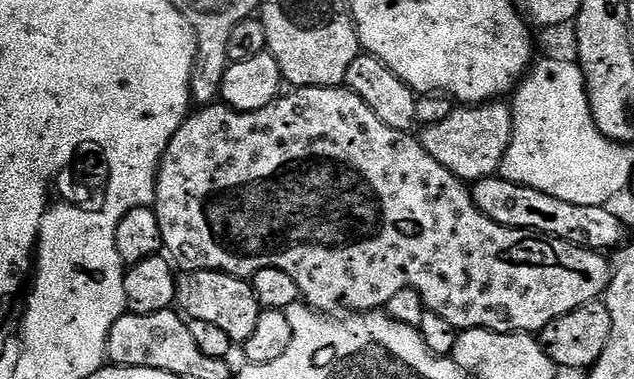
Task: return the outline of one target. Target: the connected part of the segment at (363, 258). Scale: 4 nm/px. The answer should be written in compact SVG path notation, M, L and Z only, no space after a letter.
M297 87L289 92L293 93L287 94L288 92L286 92L284 95L278 96L277 100L267 103L267 107L263 107L259 111L251 111L250 113L241 113L238 109L233 109L230 105L224 103L214 103L198 108L196 111L190 112L189 116L185 118L185 121L179 127L179 131L175 131L171 143L167 143L167 151L163 155L161 167L157 171L157 200L155 208L157 210L157 218L159 219L159 227L163 231L164 252L168 254L172 264L178 270L210 269L211 271L230 273L236 277L249 279L252 278L253 274L263 271L267 267L275 267L279 271L287 271L287 275L291 275L291 279L295 279L295 287L299 287L305 304L316 309L318 313L328 313L330 315L352 315L355 313L381 311L384 310L387 302L398 291L414 289L415 291L419 291L419 295L423 299L428 312L435 315L443 315L443 319L447 319L447 323L451 323L458 331L463 329L490 329L496 333L528 333L530 335L540 334L541 329L547 327L547 323L559 319L559 315L567 315L571 311L583 307L588 301L598 300L604 294L605 288L609 286L611 261L604 252L596 249L584 249L578 245L572 245L569 241L564 241L561 237L534 233L532 229L503 227L499 223L487 219L487 215L483 215L475 207L470 186L466 182L462 181L461 178L454 175L451 171L447 171L447 167L443 167L443 163L439 163L439 159L431 159L431 155L421 146L420 140L412 132L404 133L403 131L395 131L395 127L387 127L387 123L383 123L383 119L379 119L375 115L375 111L371 111L371 107L367 107L367 103L363 103L363 99L359 99L359 95L355 95L350 89L344 87L311 87L310 89Z

